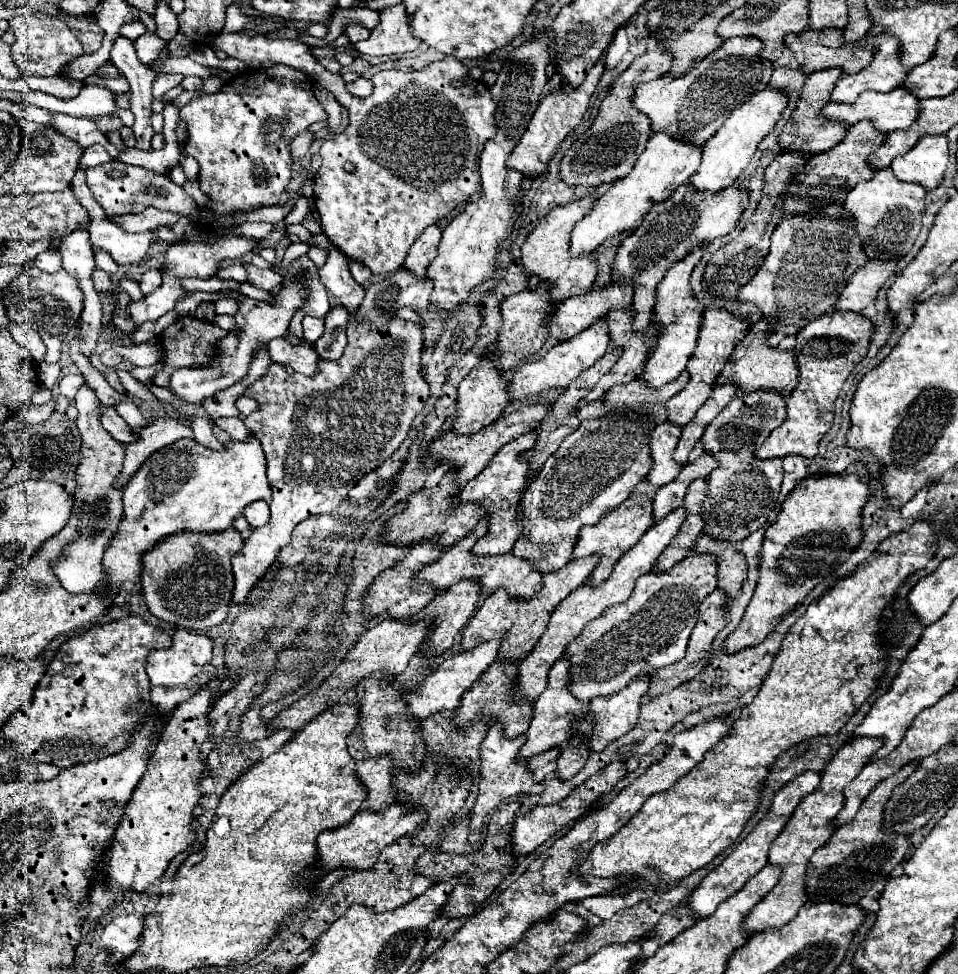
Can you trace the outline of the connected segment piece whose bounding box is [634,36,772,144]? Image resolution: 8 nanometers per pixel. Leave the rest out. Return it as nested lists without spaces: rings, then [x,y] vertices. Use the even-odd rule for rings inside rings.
[[[754,36],[728,38],[712,56],[706,56],[688,74],[674,80],[656,78],[638,84],[634,106],[652,120],[654,132],[662,130],[678,140],[704,144],[738,104],[744,104],[754,92],[768,86],[772,62],[760,58],[758,52],[762,52],[762,48],[764,44]]]

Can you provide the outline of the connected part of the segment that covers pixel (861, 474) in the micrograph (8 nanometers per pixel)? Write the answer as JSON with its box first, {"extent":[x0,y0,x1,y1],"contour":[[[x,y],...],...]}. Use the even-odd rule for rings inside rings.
{"extent":[724,462,870,654],"contour":[[[854,462],[842,474],[808,476],[794,486],[794,490],[782,502],[782,512],[778,514],[778,520],[766,532],[766,538],[762,544],[762,556],[760,556],[758,586],[756,586],[754,598],[750,600],[750,606],[746,610],[742,624],[724,642],[724,650],[728,654],[750,648],[750,646],[758,646],[780,624],[782,616],[790,614],[818,582],[822,582],[826,576],[836,572],[848,560],[850,552],[860,546],[862,510],[868,502],[868,484],[870,484],[868,468],[864,466],[864,462]]]}

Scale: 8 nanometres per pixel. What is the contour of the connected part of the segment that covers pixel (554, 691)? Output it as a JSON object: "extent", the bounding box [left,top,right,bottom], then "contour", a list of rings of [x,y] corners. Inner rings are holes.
{"extent":[520,656,590,758],"contour":[[[562,656],[560,660],[554,662],[554,666],[550,670],[550,676],[548,676],[548,688],[542,692],[542,696],[536,702],[534,718],[532,718],[530,728],[526,732],[528,740],[526,740],[526,744],[522,746],[522,752],[520,752],[522,758],[532,758],[532,756],[536,756],[540,752],[546,752],[546,750],[550,750],[554,746],[564,744],[576,732],[574,722],[582,720],[586,716],[586,708],[590,708],[590,706],[582,704],[570,692],[570,674],[568,672],[570,672],[570,660],[568,660],[568,656]]]}

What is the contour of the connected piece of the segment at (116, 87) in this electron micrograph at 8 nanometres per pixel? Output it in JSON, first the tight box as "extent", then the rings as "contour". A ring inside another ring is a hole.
{"extent":[106,76,130,96],"contour":[[[122,76],[122,78],[108,78],[106,80],[106,86],[118,96],[118,94],[128,94],[128,90],[130,90],[130,86],[126,84],[126,78]]]}

